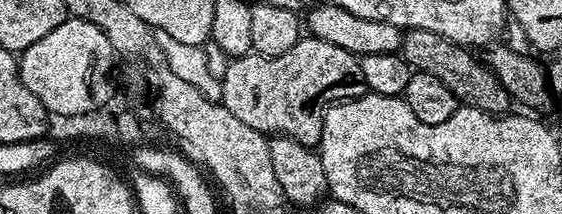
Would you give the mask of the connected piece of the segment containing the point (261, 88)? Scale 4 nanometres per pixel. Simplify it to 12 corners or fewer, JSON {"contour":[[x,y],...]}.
{"contour":[[301,37],[232,58],[225,109],[315,147],[323,112],[368,94],[360,56]]}

